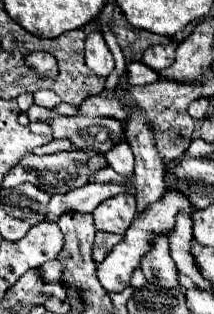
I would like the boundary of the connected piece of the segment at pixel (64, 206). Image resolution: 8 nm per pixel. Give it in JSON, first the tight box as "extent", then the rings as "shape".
{"extent":[47,184,125,222],"shape":[[[87,184],[85,188],[77,188],[73,192],[67,192],[65,196],[53,196],[49,202],[47,218],[49,222],[57,222],[65,212],[93,212],[103,200],[117,196],[125,192],[119,184]]]}

